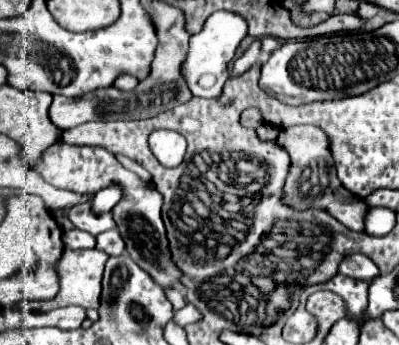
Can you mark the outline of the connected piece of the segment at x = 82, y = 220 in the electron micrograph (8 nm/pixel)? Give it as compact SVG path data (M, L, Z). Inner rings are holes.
M89 202L77 204L77 206L69 208L69 210L65 210L65 218L69 218L69 222L71 222L75 228L85 230L85 232L89 232L91 236L97 236L97 234L101 234L101 232L105 232L105 230L115 228L115 222L113 222L113 218L111 218L111 212L103 214L103 216L97 216L97 214L91 212Z

